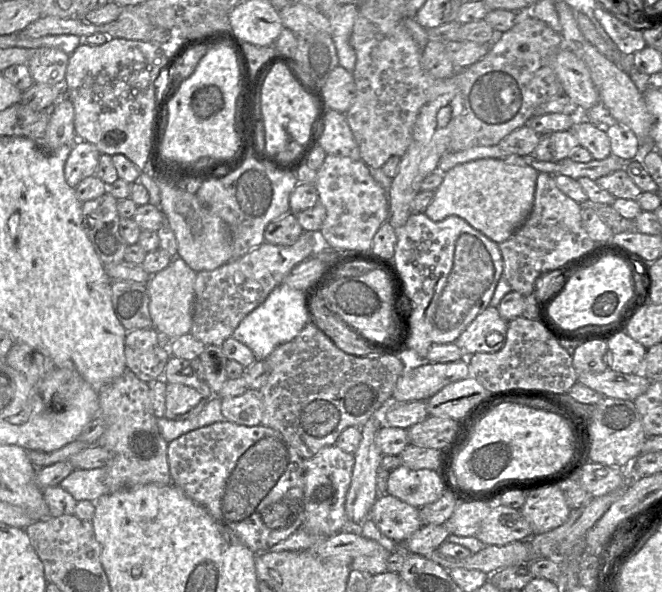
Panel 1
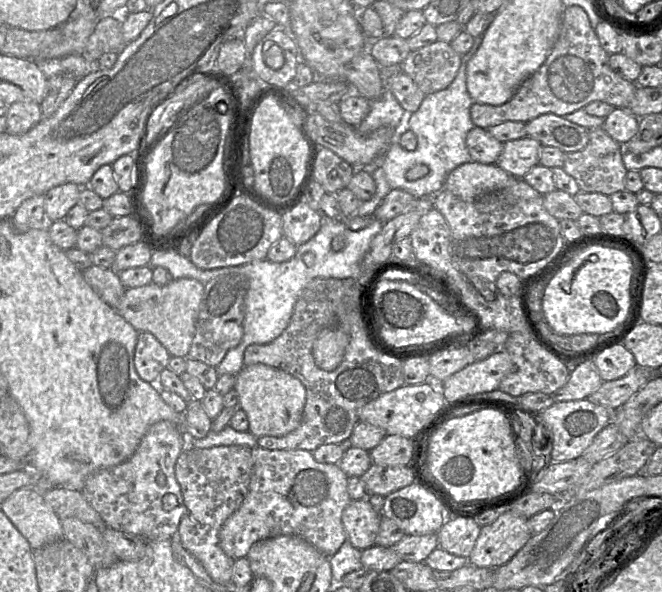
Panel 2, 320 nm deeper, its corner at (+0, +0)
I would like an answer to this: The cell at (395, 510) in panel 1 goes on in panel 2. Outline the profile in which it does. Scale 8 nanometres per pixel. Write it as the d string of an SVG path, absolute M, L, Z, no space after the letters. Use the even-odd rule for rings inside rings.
M367 498L351 501L343 510L346 540L359 550L375 545L382 513L376 512Z

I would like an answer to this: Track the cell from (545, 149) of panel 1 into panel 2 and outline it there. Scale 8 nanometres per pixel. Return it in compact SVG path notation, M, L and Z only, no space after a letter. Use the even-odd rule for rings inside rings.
M530 137L503 143L503 150L496 161L501 169L515 178L522 179L539 164L542 144Z

